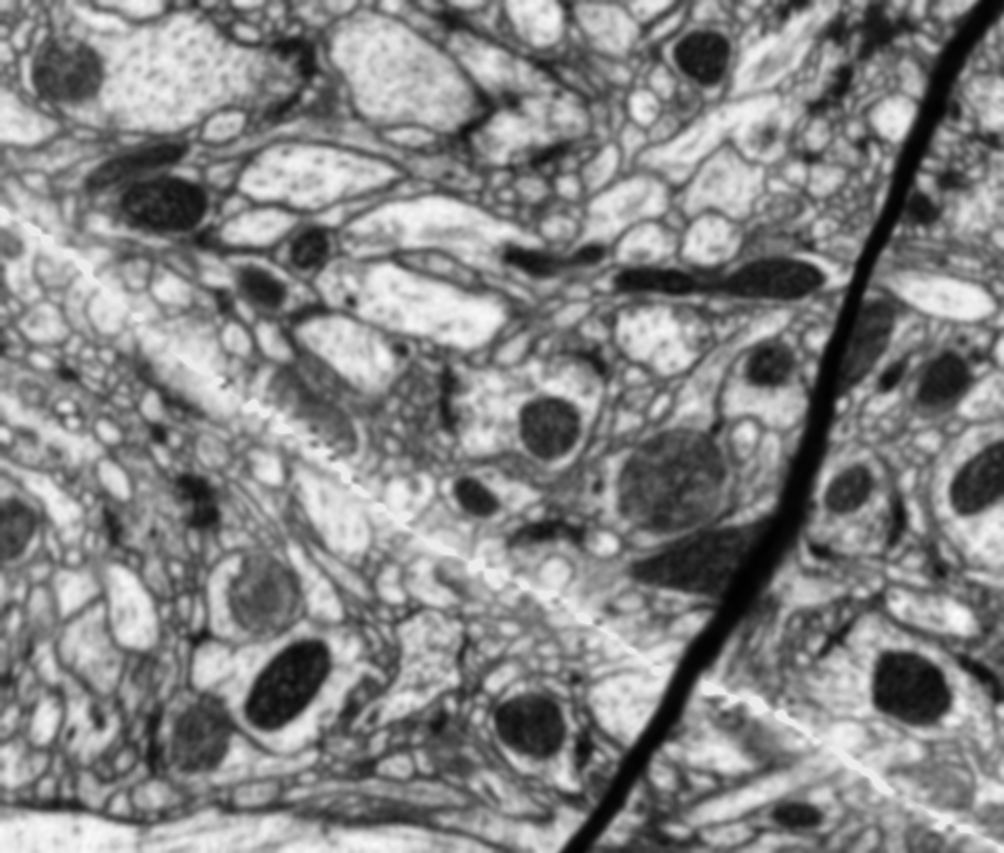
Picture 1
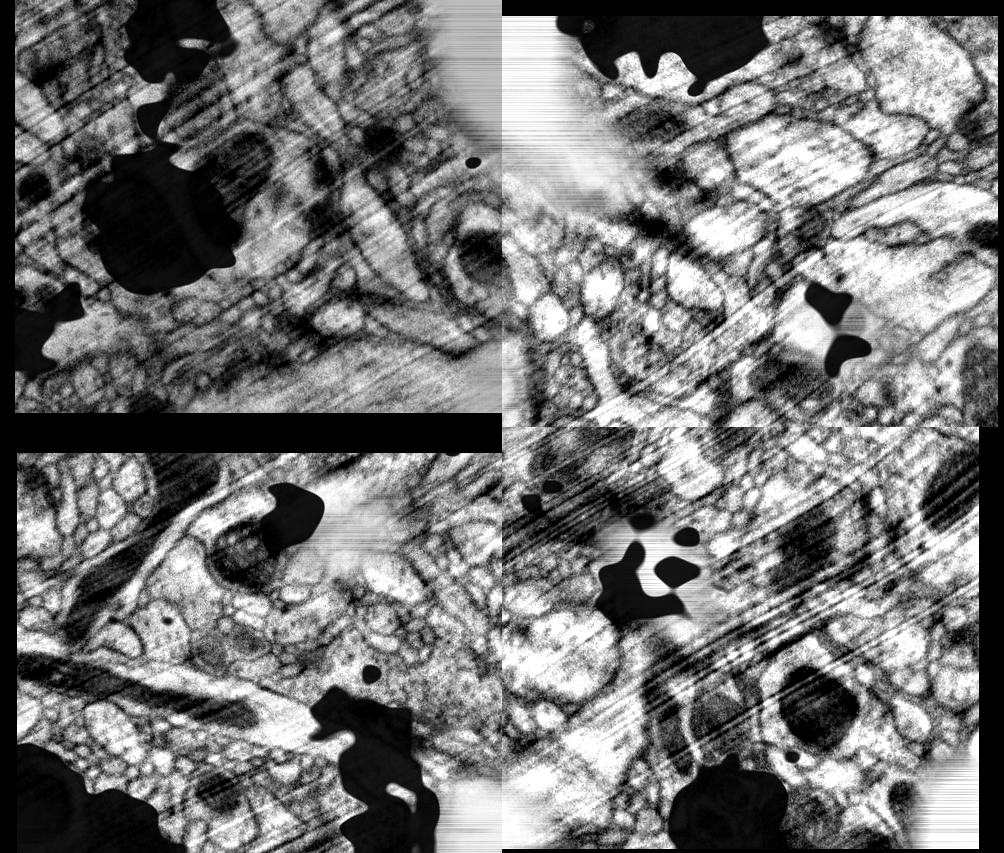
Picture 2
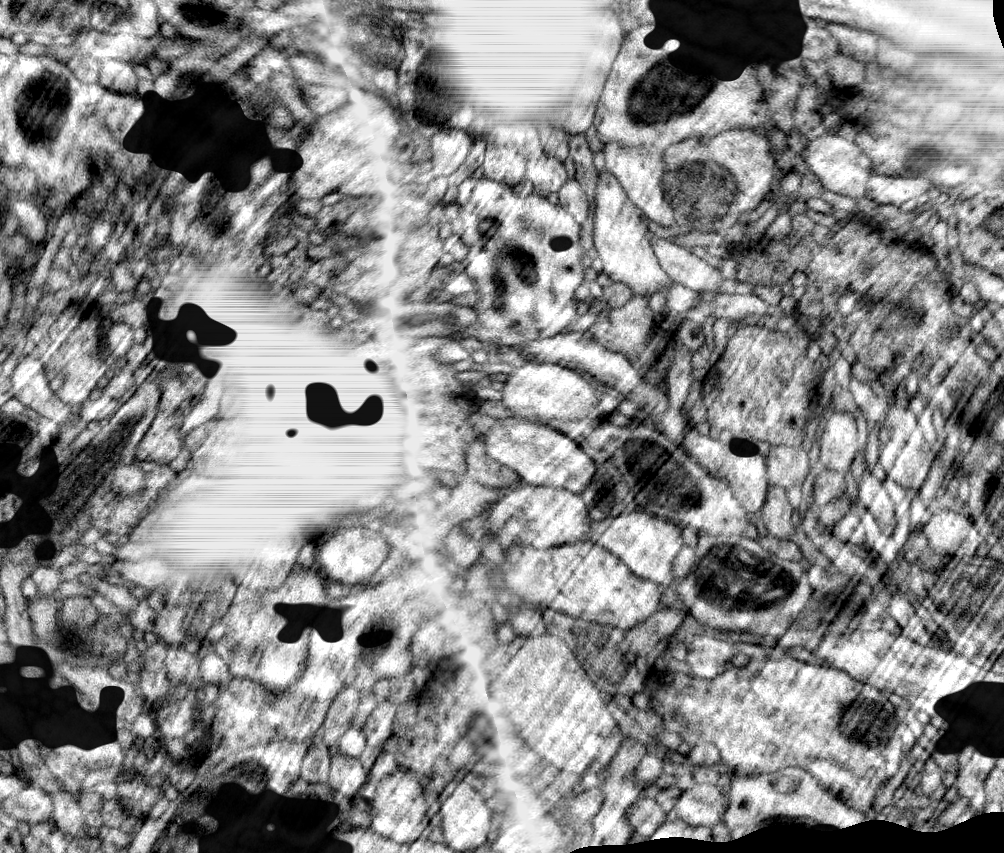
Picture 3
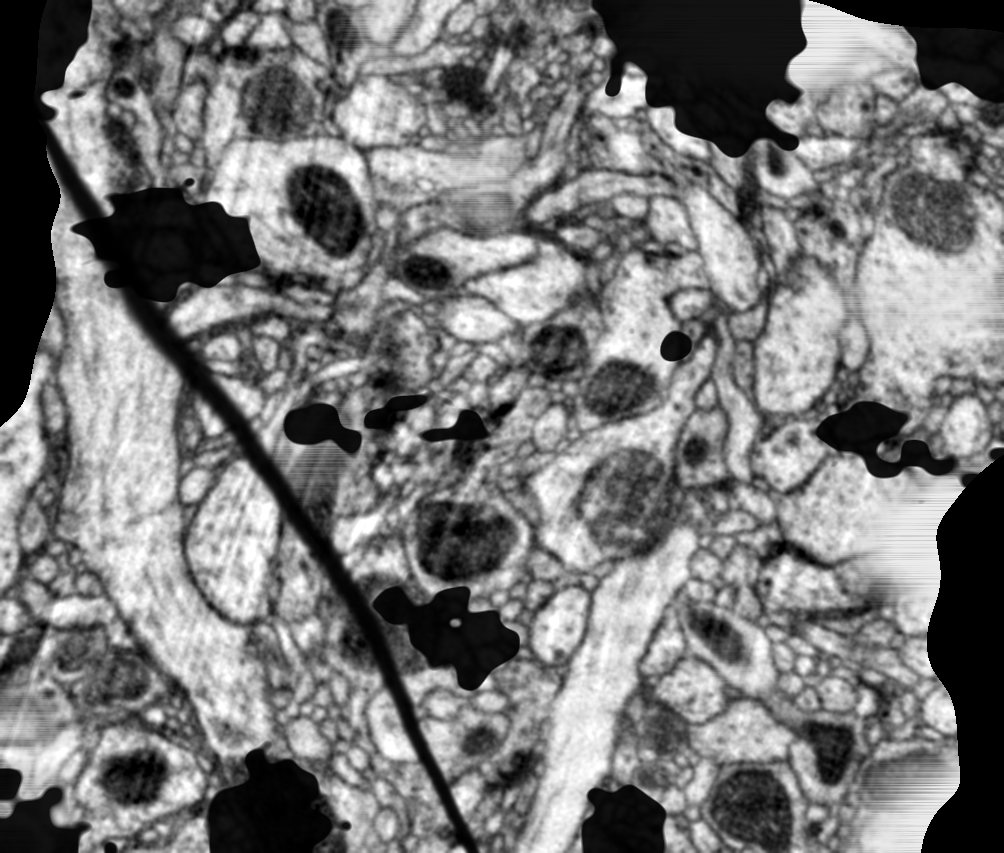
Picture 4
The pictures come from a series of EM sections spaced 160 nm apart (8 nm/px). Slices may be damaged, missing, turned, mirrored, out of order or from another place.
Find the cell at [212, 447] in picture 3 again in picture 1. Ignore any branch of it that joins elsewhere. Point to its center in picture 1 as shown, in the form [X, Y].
[761, 383]

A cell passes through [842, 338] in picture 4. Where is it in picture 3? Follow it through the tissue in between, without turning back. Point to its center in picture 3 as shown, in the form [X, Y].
[705, 655]

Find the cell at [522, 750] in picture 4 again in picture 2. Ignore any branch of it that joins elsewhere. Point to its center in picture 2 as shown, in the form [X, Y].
[182, 741]

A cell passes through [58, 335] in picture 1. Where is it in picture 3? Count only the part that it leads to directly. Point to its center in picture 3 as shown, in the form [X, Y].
[903, 454]

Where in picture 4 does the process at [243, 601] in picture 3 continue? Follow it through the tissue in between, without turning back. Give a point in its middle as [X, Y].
[747, 732]

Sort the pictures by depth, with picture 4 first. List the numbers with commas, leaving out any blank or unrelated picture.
4, 2, 1, 3

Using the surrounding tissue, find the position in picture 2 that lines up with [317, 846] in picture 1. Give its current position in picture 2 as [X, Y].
[245, 394]

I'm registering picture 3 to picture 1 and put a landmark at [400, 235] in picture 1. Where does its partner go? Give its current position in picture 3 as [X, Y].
[525, 513]

